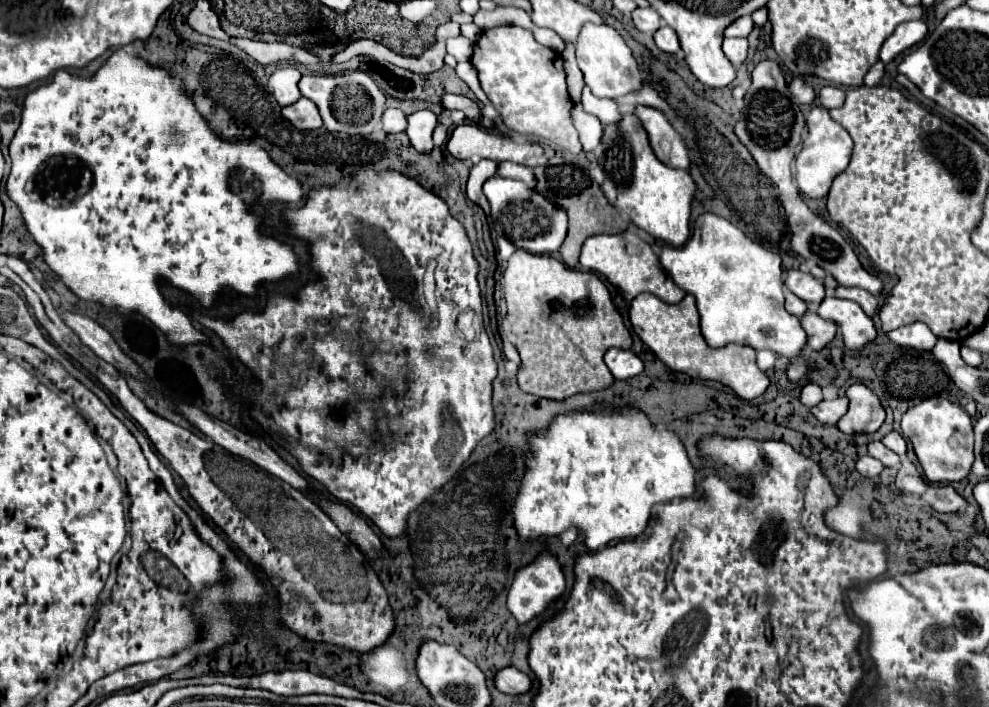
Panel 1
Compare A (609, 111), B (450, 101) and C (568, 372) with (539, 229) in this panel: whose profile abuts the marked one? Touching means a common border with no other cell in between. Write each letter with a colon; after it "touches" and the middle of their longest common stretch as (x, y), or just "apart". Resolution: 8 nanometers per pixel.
A: apart
B: apart
C: touches (535, 253)

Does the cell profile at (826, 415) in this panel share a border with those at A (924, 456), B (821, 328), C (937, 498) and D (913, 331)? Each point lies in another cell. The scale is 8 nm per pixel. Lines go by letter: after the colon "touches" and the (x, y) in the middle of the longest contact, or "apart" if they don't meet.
A: apart
B: apart
C: apart
D: apart

